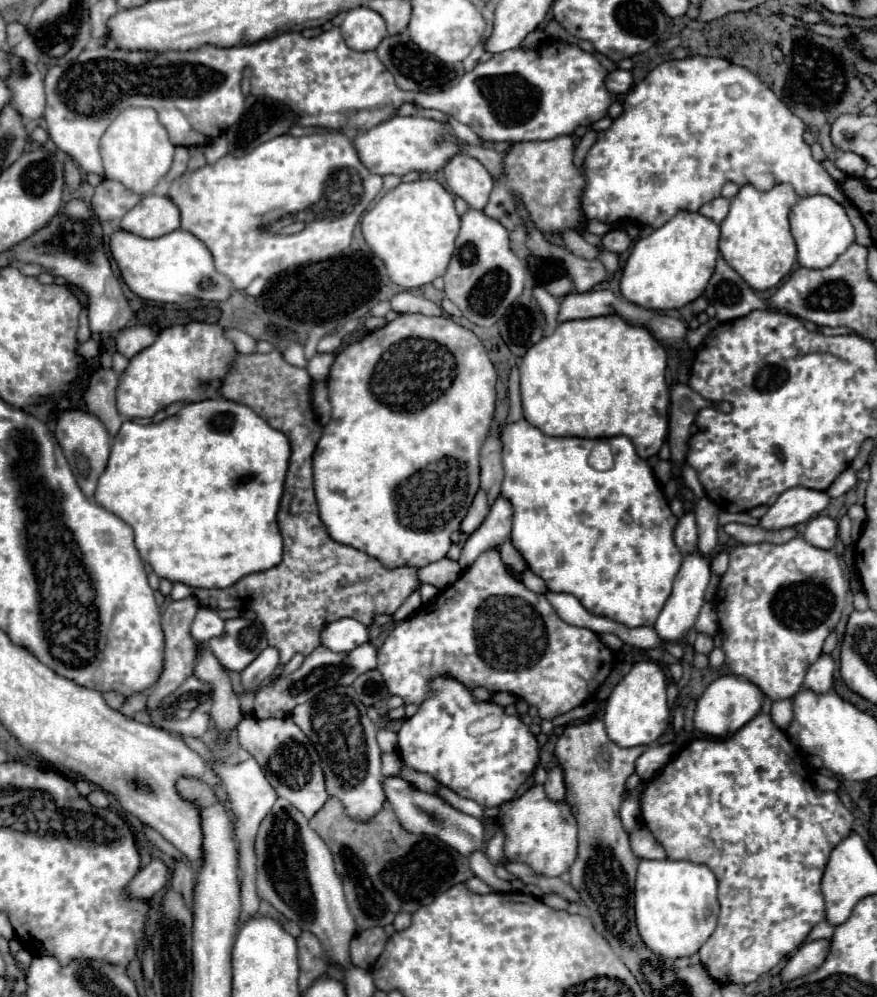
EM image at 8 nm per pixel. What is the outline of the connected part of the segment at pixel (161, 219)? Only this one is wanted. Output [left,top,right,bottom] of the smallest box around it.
[118,195,180,239]

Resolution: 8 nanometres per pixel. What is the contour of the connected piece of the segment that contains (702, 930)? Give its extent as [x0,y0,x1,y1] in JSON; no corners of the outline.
[634,859,720,959]

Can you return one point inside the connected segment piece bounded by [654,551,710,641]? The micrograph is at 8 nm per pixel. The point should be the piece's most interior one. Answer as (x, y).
(679, 614)

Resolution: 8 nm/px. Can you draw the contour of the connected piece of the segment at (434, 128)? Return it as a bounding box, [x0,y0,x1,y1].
[352,115,460,175]

